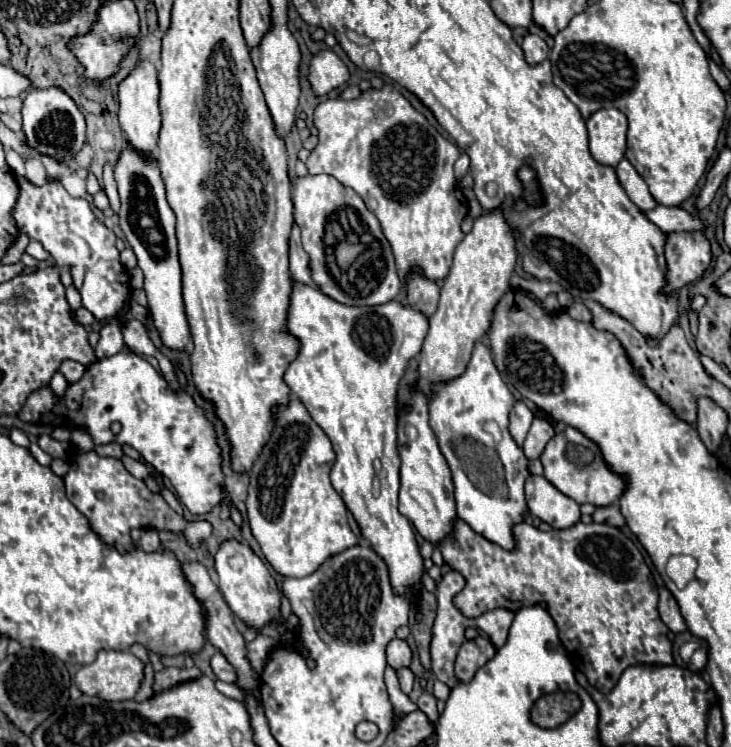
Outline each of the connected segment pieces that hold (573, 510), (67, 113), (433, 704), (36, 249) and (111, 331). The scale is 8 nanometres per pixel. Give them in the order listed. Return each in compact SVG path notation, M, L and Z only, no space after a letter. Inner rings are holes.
M531 475L525 483L525 497L529 511L555 529L565 529L579 521L579 505L545 477Z
M59 87L47 89L31 89L23 101L23 133L25 143L39 153L53 157L55 161L63 161L65 157L75 157L81 147L85 145L85 119L83 113L77 109L73 99L65 95Z
M423 693L417 701L419 711L423 711L433 725L437 725L437 699L431 693Z
M29 241L29 245L27 245L25 253L27 253L27 255L31 255L31 257L35 257L35 259L39 259L39 261L49 259L49 253L41 247L41 243L39 243L39 241Z
M103 325L99 333L99 343L97 343L97 357L111 357L123 349L123 335L119 325Z

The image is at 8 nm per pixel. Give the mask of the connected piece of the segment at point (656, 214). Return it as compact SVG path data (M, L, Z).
M657 205L653 211L645 211L645 215L665 233L673 231L703 231L705 221L697 213L689 213L681 207L665 207Z

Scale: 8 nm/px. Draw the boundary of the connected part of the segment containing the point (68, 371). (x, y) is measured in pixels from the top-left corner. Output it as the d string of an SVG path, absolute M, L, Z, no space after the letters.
M65 361L65 363L61 363L61 369L59 369L59 371L61 371L61 373L63 373L63 377L67 379L67 383L77 383L77 381L83 377L85 367L83 367L81 363Z

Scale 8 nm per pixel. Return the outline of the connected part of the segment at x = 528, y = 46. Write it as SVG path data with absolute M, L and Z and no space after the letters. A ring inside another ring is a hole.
M525 35L523 43L521 43L521 49L525 53L527 63L531 63L531 65L541 63L541 61L545 61L549 57L547 43L541 37L537 37L537 35Z

